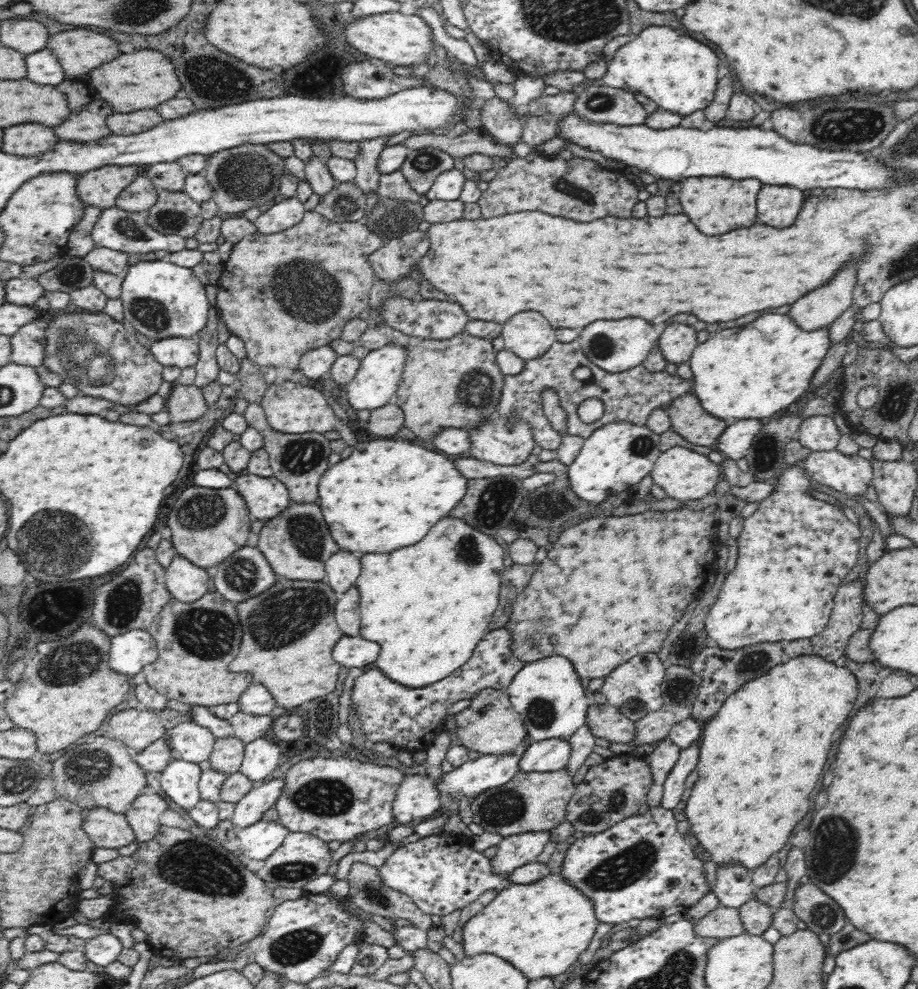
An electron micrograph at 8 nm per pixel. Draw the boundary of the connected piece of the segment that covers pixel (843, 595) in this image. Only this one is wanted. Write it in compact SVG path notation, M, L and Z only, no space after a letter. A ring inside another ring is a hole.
M852 584L840 586L826 628L811 639L798 639L797 641L782 643L784 654L788 655L790 659L801 656L820 656L828 662L834 663L838 658L844 656L848 641L858 630L860 622L862 622L862 602L863 596L860 596L860 590L852 592ZM852 594L856 594L856 596L852 596Z

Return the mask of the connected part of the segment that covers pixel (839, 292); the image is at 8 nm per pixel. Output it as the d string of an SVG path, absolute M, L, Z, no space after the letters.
M850 264L834 276L832 284L802 296L790 308L796 327L808 332L829 327L852 305L854 284L856 268Z

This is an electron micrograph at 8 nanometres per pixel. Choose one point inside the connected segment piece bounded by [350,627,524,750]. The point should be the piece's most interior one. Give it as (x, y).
(390, 713)

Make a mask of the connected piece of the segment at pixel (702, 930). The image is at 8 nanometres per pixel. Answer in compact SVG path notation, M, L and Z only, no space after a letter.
M718 907L710 914L702 917L694 917L692 923L695 926L695 934L700 938L724 938L738 936L744 933L738 909Z

